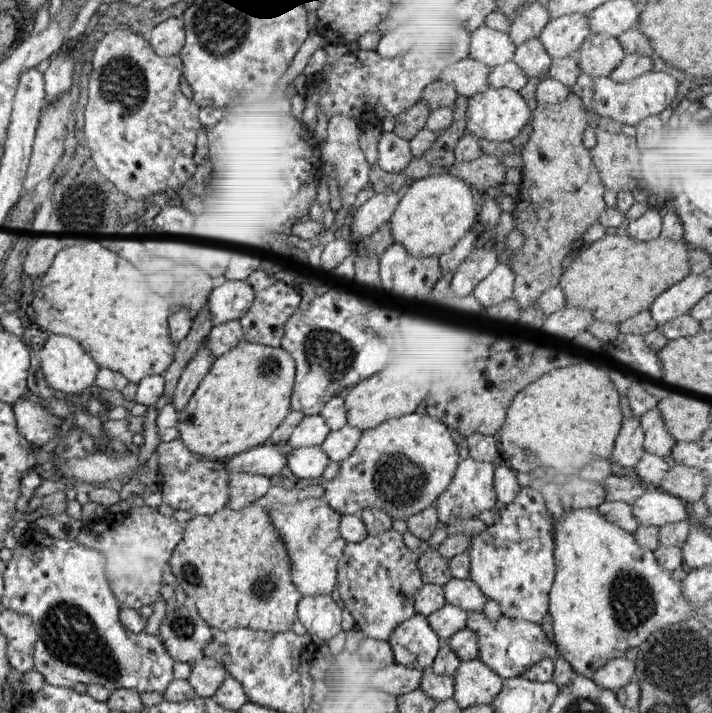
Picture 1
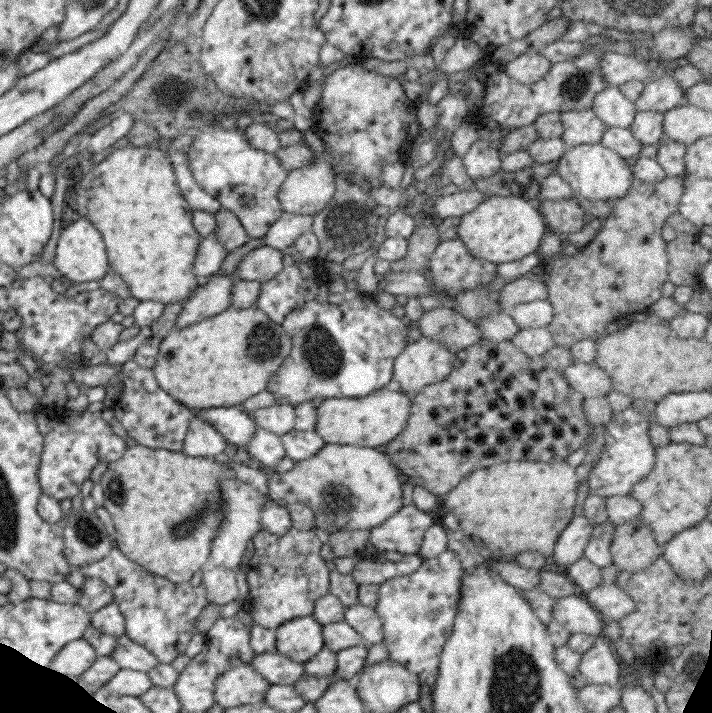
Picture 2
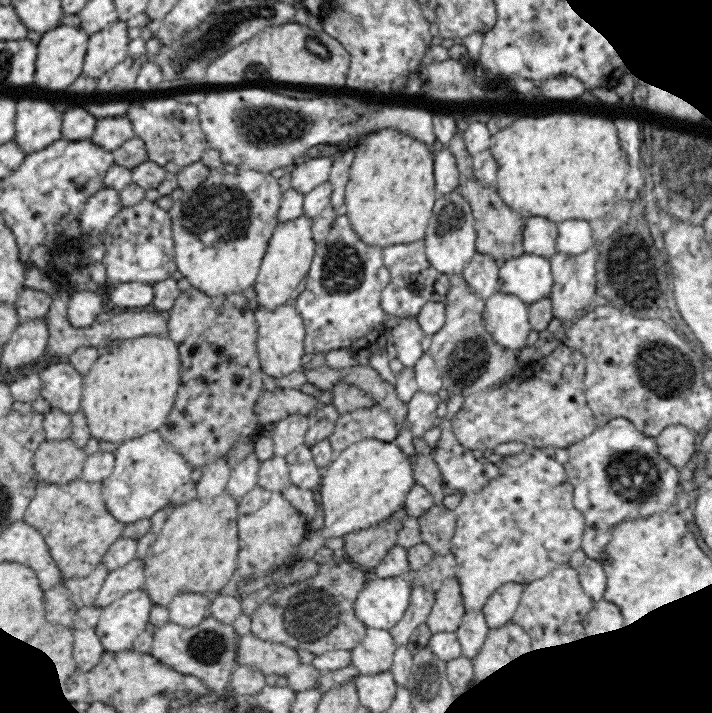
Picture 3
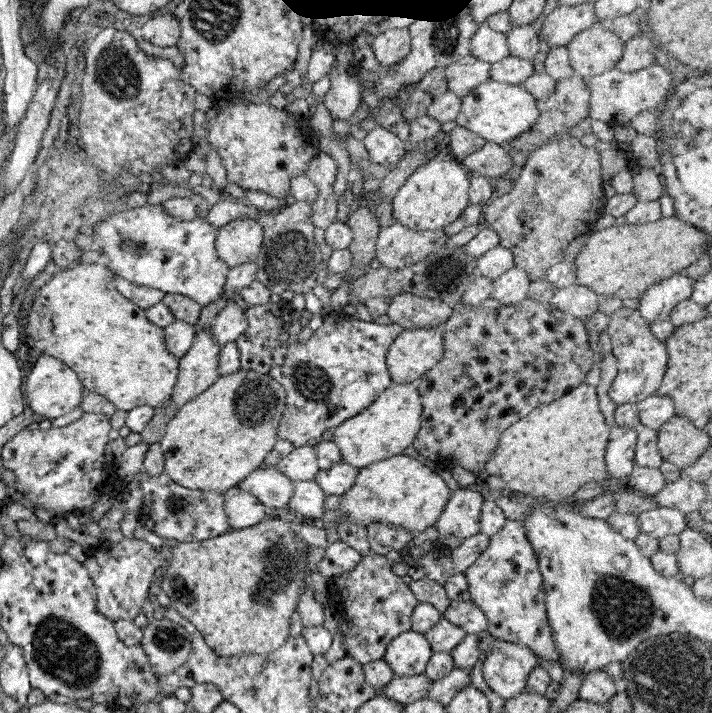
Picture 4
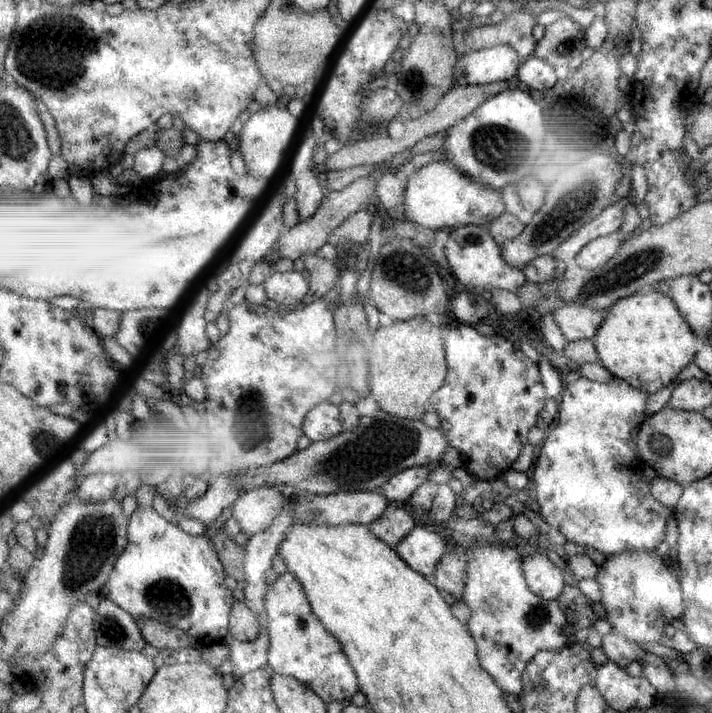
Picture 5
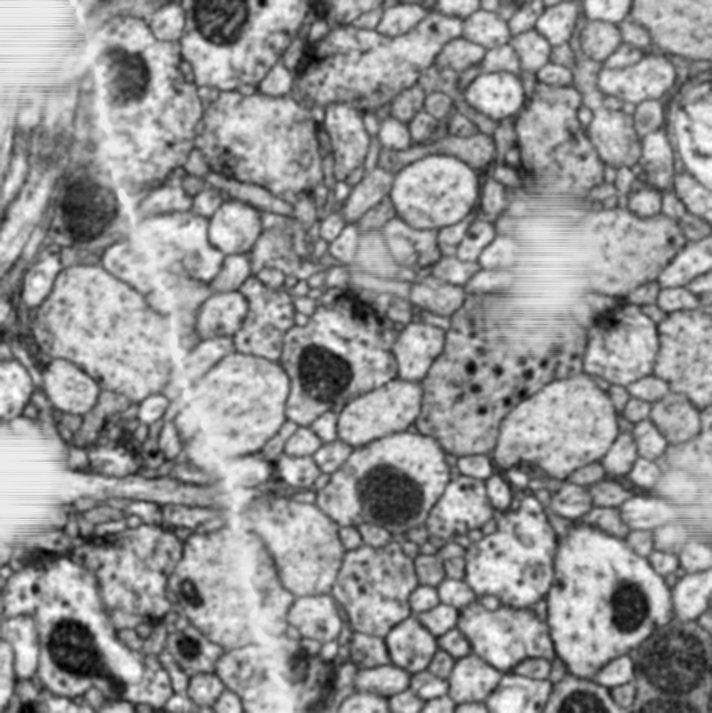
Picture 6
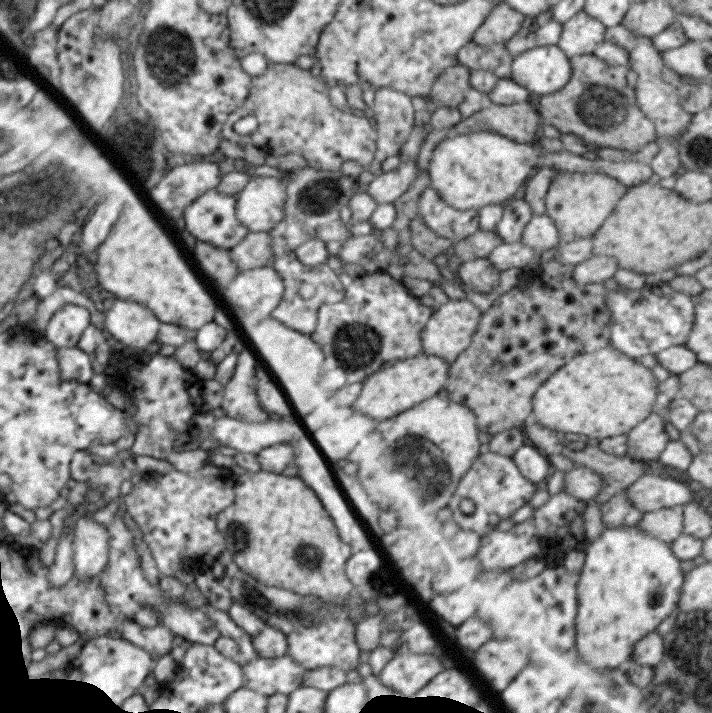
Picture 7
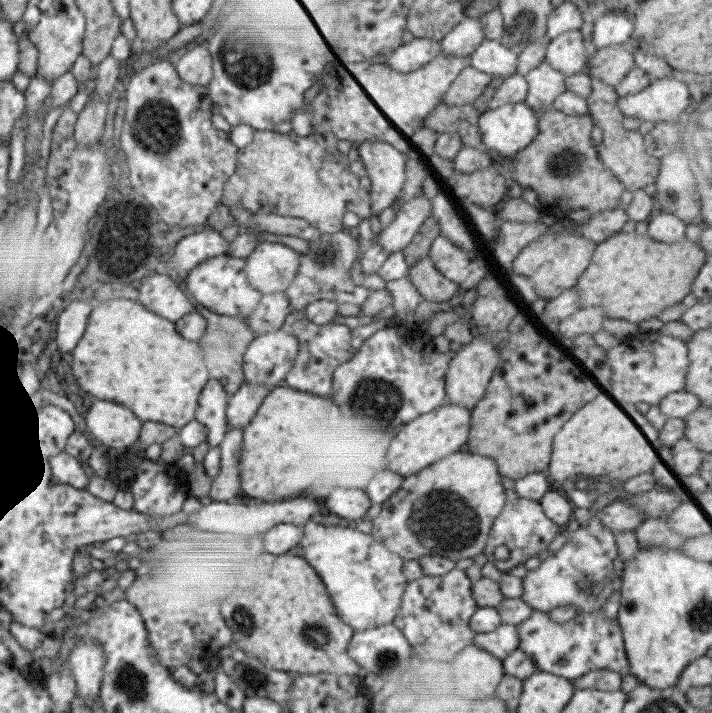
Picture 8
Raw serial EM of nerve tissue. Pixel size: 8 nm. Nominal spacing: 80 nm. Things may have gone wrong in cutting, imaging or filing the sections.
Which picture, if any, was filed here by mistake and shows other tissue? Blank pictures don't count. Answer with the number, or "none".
5

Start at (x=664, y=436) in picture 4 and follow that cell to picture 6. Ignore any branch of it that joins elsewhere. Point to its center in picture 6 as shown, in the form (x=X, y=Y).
(x=678, y=418)

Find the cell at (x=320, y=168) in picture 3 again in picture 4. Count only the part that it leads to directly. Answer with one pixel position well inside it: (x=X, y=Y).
(x=309, y=500)

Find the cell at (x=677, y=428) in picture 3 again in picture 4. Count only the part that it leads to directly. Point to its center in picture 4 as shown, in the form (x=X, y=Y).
(x=165, y=31)

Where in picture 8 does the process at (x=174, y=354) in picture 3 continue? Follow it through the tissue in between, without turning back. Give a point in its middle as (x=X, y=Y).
(x=622, y=434)

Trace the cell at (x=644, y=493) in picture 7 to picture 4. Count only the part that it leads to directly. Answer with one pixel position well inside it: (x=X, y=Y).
(x=660, y=522)

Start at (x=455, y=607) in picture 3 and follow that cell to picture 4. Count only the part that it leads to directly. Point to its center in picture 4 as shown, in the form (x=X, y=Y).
(x=463, y=76)

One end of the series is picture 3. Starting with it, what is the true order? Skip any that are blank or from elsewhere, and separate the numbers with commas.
3, 7, 8, 6, 1, 2, 4

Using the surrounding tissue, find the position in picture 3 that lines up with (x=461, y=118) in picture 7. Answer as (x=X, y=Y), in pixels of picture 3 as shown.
(x=410, y=514)

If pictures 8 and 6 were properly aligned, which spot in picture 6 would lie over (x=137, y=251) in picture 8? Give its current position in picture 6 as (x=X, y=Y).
(x=108, y=218)

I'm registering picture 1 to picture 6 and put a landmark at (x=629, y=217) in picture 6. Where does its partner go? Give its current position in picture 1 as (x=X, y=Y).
(x=627, y=243)

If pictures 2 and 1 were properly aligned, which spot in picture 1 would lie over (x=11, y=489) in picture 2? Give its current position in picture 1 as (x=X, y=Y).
(x=90, y=617)

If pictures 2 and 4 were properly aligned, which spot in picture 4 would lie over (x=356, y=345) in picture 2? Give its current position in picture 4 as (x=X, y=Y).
(x=342, y=363)

